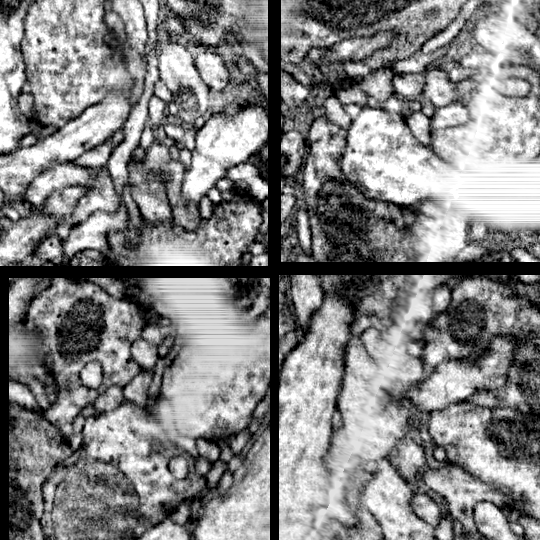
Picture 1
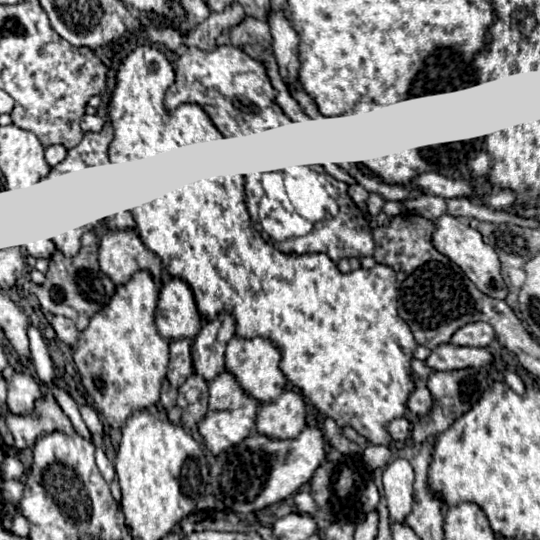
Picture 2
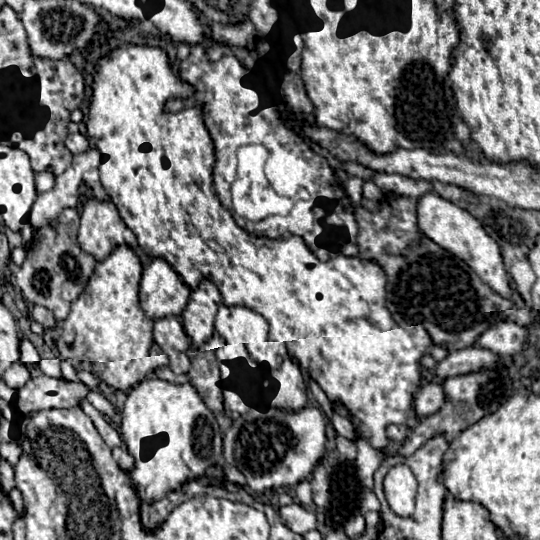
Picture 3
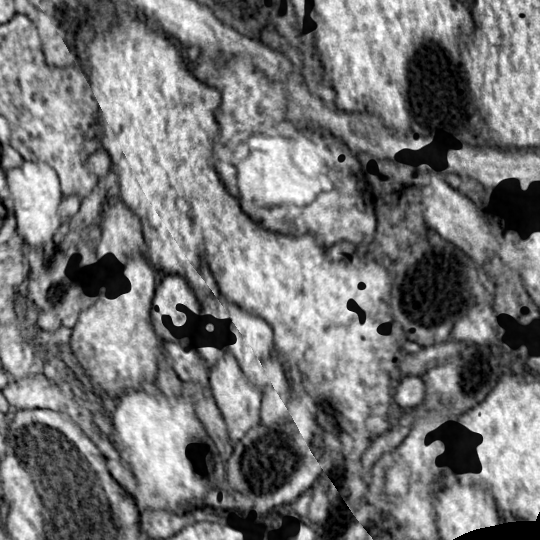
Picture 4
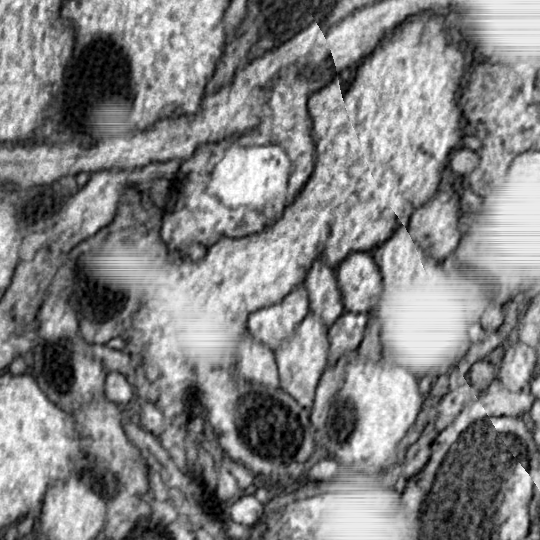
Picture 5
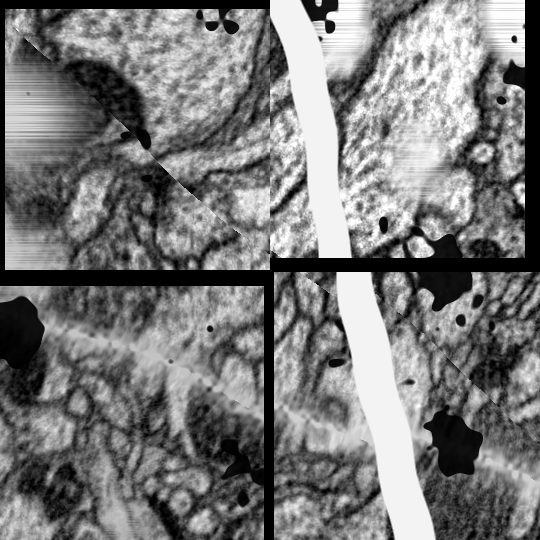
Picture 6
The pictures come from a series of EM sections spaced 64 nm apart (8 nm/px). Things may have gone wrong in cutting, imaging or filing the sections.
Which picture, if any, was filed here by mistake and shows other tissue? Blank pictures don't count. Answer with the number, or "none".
1

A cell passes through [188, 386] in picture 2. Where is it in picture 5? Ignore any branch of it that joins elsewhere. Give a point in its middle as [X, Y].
[331, 378]

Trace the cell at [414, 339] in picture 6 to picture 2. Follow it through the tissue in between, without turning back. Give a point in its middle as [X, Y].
[160, 475]

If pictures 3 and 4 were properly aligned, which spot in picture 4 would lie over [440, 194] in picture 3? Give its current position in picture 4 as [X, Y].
[449, 183]

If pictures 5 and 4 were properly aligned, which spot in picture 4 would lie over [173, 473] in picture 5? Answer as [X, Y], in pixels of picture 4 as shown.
[357, 476]

